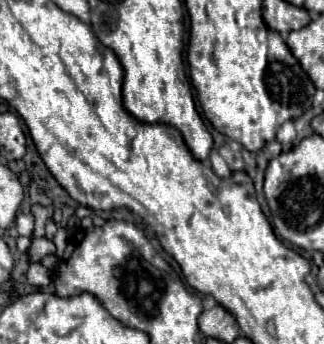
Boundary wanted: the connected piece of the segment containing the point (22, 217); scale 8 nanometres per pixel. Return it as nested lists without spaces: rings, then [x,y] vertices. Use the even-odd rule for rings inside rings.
[[[31,213],[19,214],[16,218],[16,228],[20,236],[32,237],[34,228],[34,218]]]

